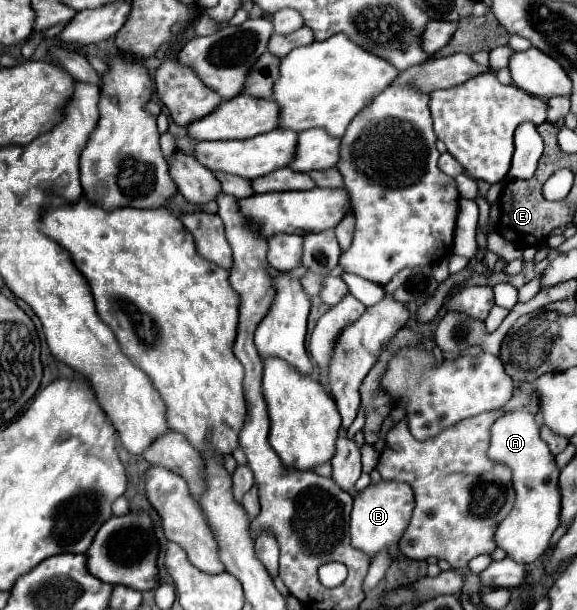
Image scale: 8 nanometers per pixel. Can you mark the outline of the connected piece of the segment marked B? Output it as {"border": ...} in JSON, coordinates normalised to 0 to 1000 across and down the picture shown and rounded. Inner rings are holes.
{"border":[[[660,789],[657,795],[640,795],[633,805],[615,811],[615,828],[608,838],[608,893],[615,900],[626,900],[633,910],[646,913],[657,903],[671,903],[678,916],[688,913],[688,890],[698,877],[698,870],[709,861],[712,841],[719,831],[716,802],[705,792],[685,792],[685,789]]]}

